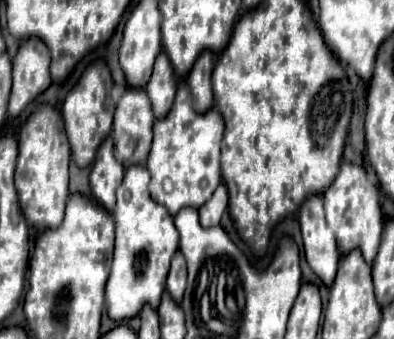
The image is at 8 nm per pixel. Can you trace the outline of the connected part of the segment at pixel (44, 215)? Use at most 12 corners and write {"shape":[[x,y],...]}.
{"shape":[[40,106],[18,136],[16,190],[34,230],[58,228],[70,146]]}

